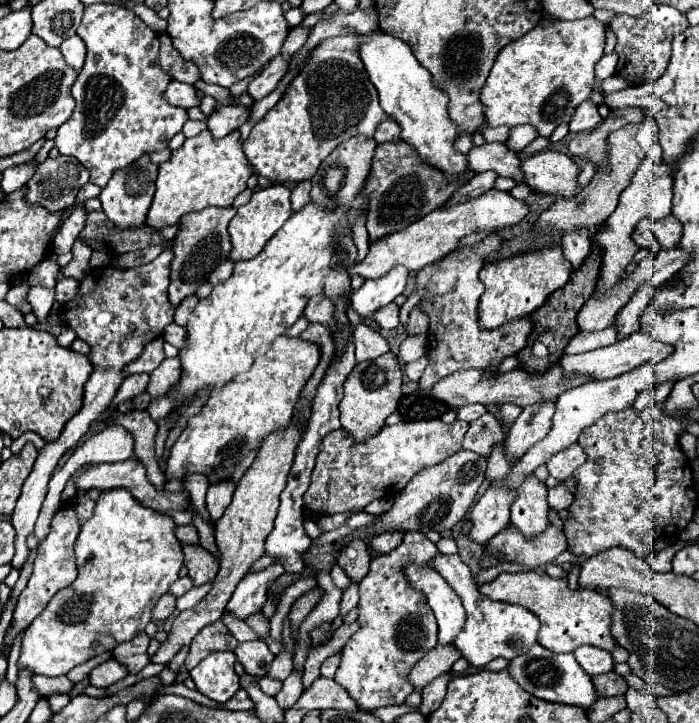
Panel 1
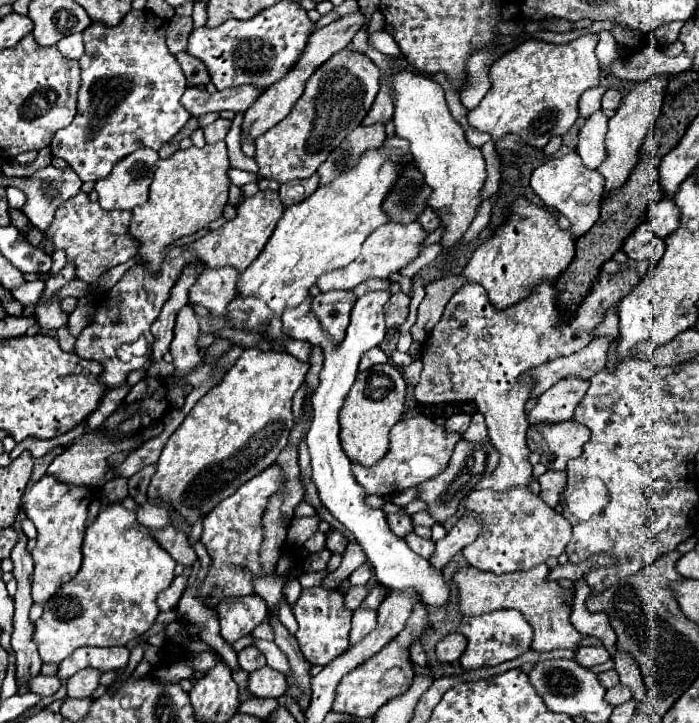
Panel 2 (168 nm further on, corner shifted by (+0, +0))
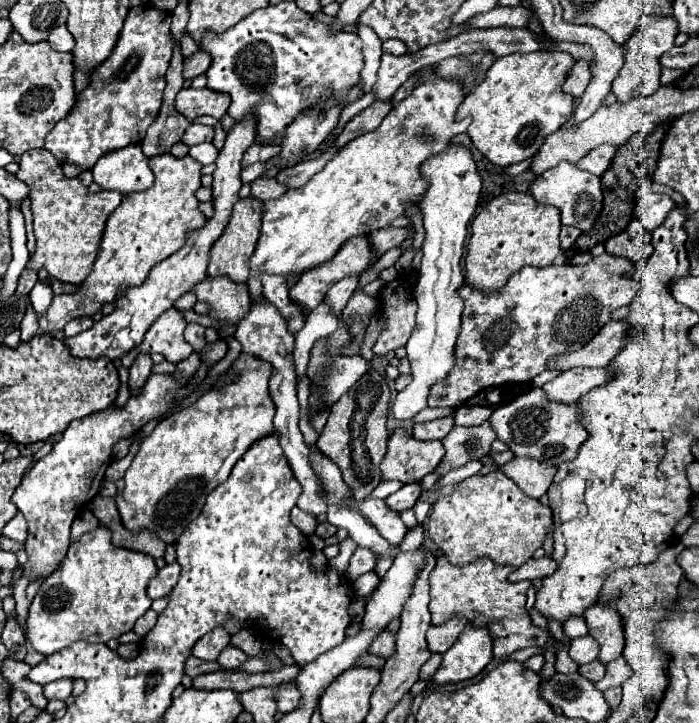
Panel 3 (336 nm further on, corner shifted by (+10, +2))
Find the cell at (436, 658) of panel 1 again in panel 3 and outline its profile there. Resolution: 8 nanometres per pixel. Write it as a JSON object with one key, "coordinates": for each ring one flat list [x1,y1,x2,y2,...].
{"coordinates":[[453,618,441,626,431,626,427,632,429,650,439,652,439,654,447,652,457,642,457,638,461,636,465,624,467,624,465,618]]}

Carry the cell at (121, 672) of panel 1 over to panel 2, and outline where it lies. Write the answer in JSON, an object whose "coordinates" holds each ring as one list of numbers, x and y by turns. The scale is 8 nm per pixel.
{"coordinates":[[91,668,77,672,75,676,71,676,67,680,67,696,69,698,87,698,99,686,99,676,101,676,101,672,91,670]]}

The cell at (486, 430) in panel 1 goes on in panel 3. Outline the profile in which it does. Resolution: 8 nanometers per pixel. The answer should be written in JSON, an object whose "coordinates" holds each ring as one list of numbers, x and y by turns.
{"coordinates":[[473,406,473,408,459,408,455,412,455,424,457,426,479,426,489,420,491,408,487,406]]}

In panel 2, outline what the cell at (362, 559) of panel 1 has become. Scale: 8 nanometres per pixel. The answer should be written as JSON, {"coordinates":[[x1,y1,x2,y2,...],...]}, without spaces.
{"coordinates":[[331,530,331,532,327,534,327,548,329,548,333,554,343,554,347,542,349,542,349,540,347,540,339,530]]}

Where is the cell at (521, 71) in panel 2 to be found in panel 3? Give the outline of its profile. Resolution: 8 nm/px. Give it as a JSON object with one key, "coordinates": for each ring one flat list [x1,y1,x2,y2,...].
{"coordinates":[[539,50,533,54,509,54,497,58,493,66,487,70,485,80,459,104,455,120,463,120,465,116,473,118,467,132,473,144,479,148,479,152,493,164,509,166,525,158,531,158,541,148,543,140,551,132,557,132,573,114,573,96,561,92,561,84,565,76,569,76,569,68,573,64,575,58,569,56,567,52,549,52,549,50]]}

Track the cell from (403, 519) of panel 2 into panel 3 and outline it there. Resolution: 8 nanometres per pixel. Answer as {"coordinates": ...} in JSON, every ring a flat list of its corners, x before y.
{"coordinates":[[405,484,401,490,397,490,395,494,391,494,385,502,387,502,387,506,393,510,393,512,403,512,403,510,409,510,409,508,413,508,413,504,417,502,417,498,419,498,419,494,421,494,423,490,419,488,419,484]]}

